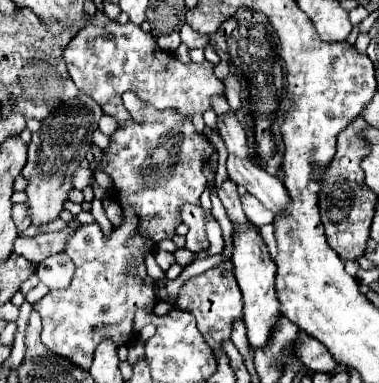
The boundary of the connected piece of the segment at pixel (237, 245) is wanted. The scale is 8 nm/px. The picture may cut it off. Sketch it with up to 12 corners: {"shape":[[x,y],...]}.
{"shape":[[252,223],[234,227],[232,265],[250,347],[280,317],[276,263]]}

